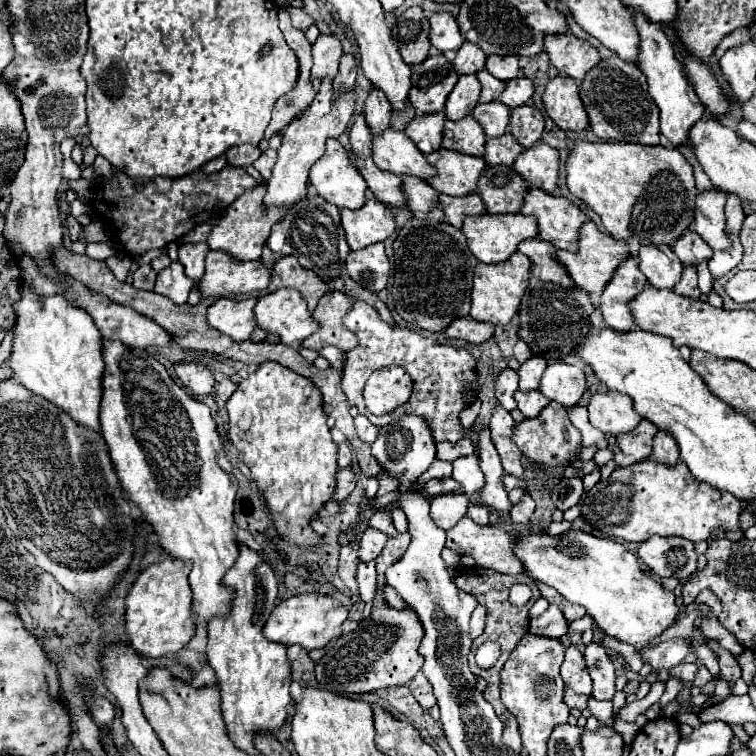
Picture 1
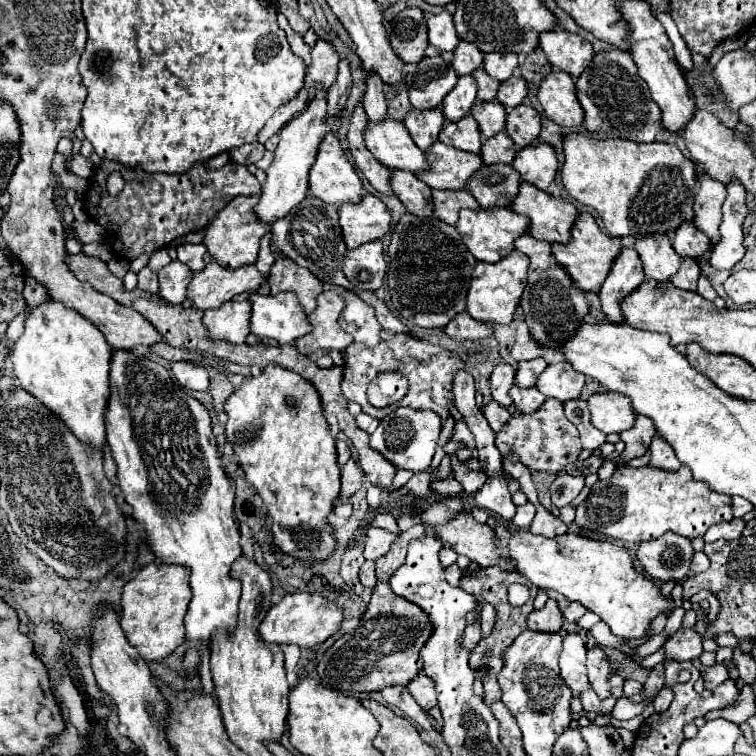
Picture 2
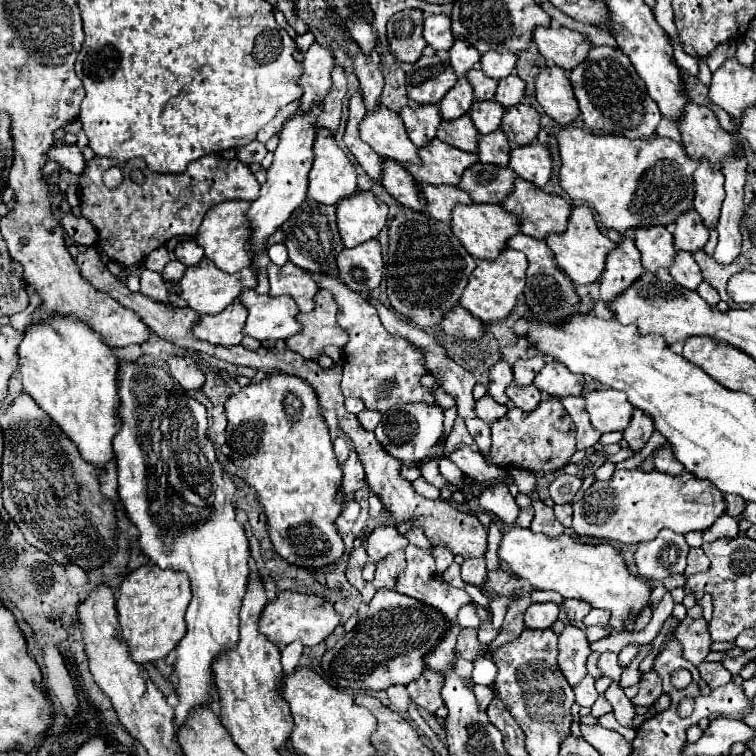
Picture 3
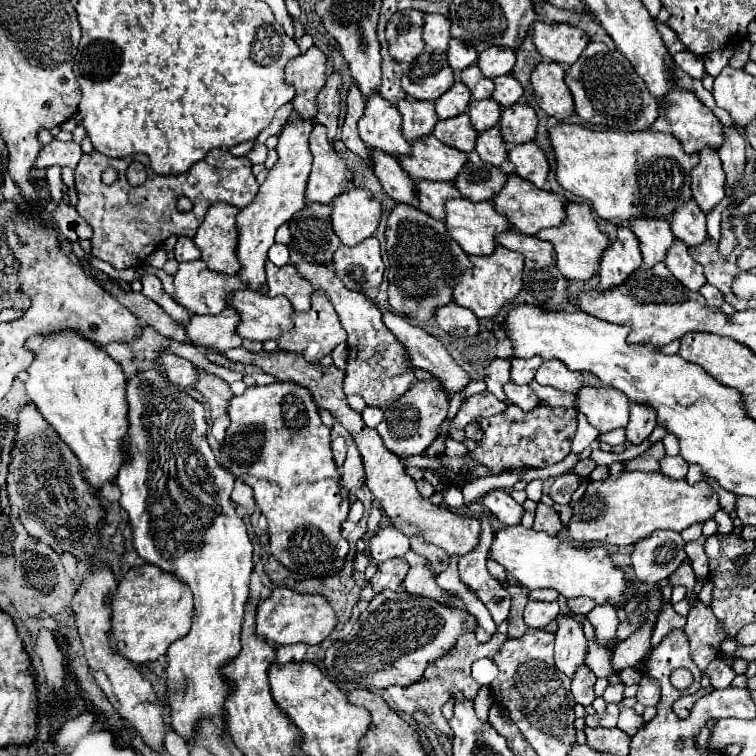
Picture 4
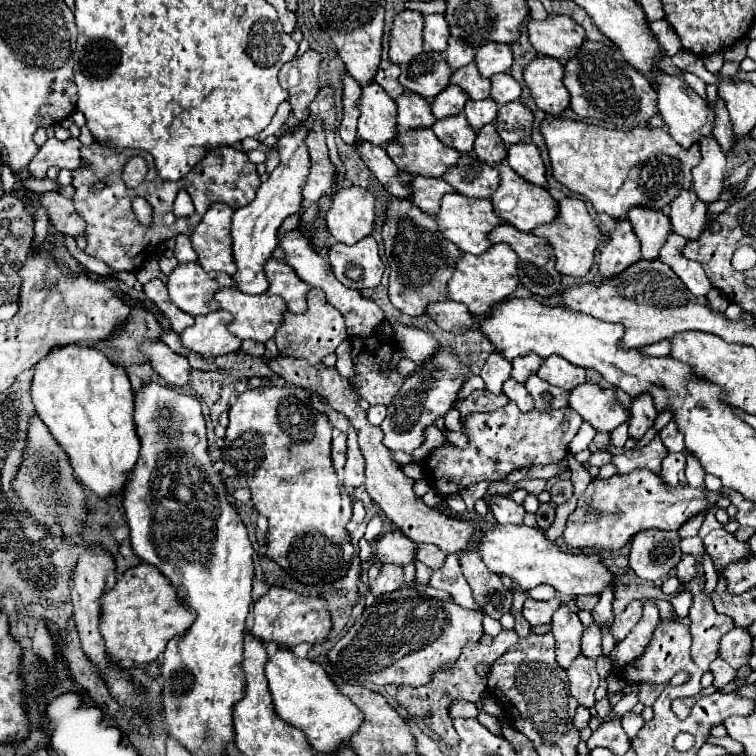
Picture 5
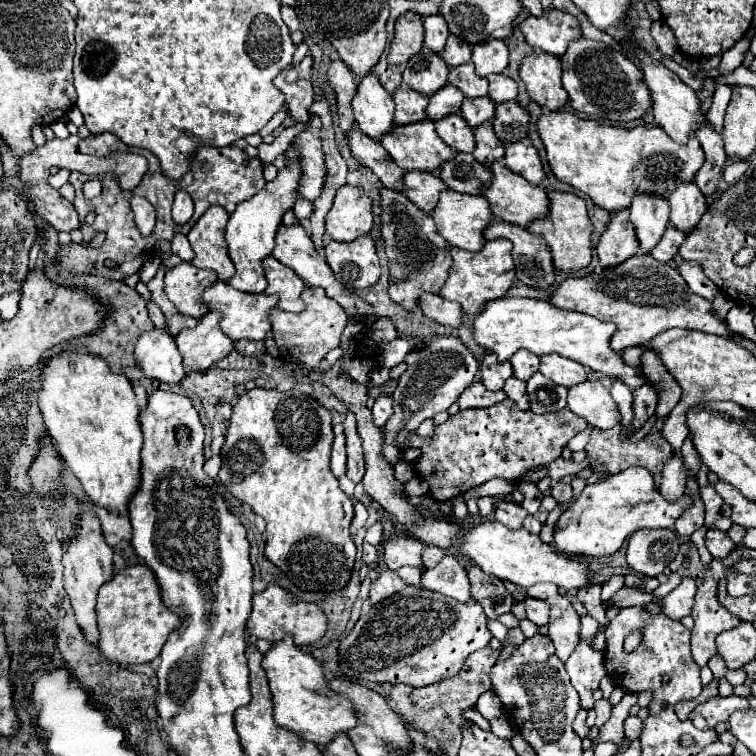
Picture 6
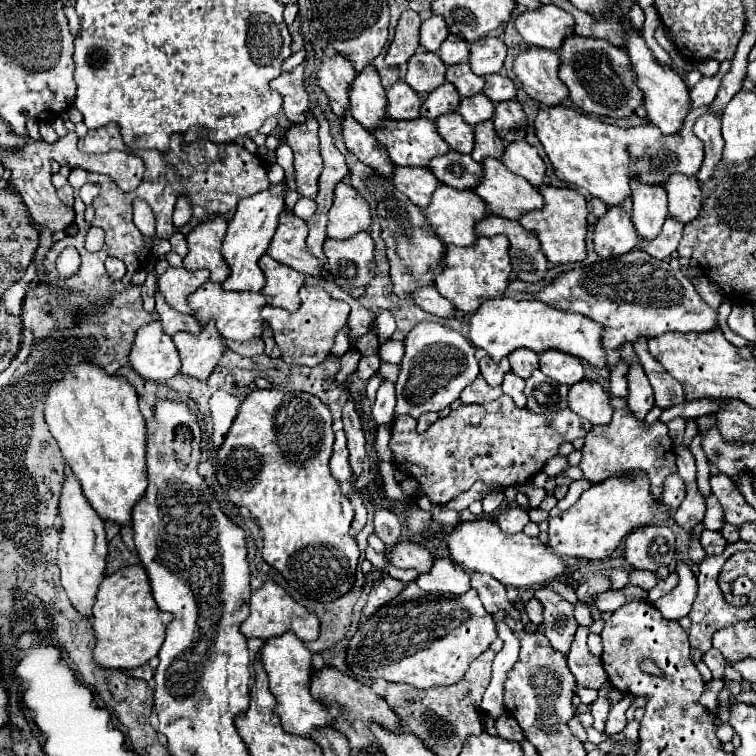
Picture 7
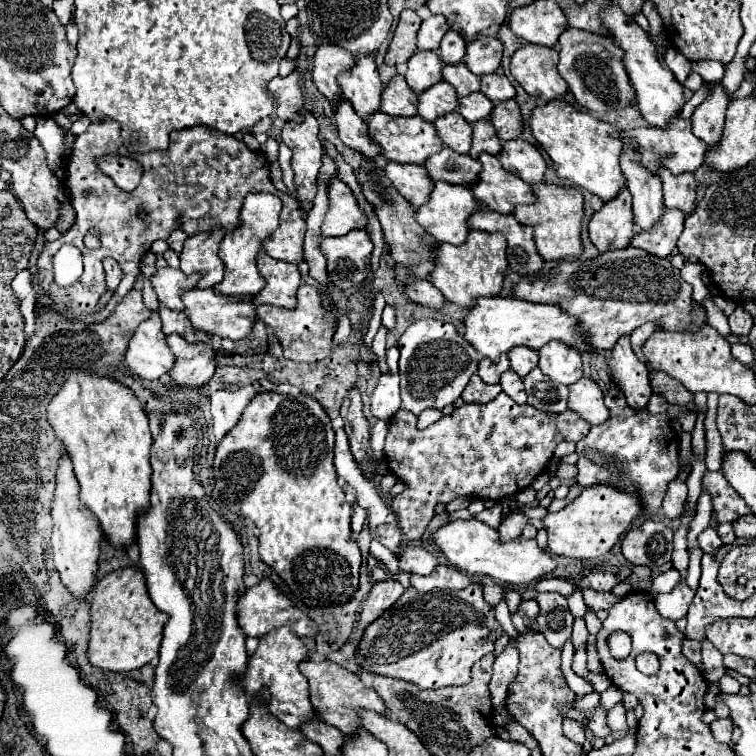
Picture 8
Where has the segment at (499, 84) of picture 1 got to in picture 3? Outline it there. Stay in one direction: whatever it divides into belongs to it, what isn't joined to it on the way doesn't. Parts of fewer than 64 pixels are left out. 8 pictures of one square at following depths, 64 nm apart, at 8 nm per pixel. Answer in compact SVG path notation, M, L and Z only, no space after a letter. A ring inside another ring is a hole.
M480 68L468 70L466 72L466 78L468 78L468 82L474 88L476 100L492 100L494 98L494 92L496 92L496 84L498 82L492 80L492 78L488 78L488 76L484 76Z

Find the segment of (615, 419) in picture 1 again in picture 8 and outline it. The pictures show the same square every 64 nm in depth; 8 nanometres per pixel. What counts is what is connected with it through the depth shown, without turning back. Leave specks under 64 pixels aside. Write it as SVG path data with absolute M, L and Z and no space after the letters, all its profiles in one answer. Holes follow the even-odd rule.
M580 378L568 386L568 408L578 412L590 424L602 424L610 416L604 404L604 394L600 386L590 378Z

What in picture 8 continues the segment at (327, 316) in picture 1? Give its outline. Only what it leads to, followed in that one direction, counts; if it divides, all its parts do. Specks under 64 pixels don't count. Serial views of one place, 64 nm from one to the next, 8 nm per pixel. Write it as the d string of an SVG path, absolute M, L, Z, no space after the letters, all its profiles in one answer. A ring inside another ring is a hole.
M302 284L296 292L296 308L292 308L292 310L270 306L270 304L260 304L256 308L256 318L272 328L272 332L282 342L284 358L288 358L288 360L312 364L330 354L330 340L336 332L336 312L332 310L330 318L326 318L322 314L322 300L320 300L316 286Z

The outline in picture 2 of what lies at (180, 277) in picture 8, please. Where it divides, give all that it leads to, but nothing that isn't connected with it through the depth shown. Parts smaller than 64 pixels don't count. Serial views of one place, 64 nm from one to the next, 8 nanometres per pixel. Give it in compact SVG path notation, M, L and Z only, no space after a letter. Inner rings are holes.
M206 256L206 268L200 272L192 272L192 280L188 284L188 298L192 300L192 308L196 310L214 310L224 302L230 302L236 294L256 292L264 276L256 270L254 264L242 266L238 270L226 270L214 262L214 258Z

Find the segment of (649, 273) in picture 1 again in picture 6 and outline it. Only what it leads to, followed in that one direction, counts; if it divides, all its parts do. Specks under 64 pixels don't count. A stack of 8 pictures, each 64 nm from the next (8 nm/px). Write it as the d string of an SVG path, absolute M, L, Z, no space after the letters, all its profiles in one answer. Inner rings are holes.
M642 192L630 204L630 222L636 228L642 252L650 252L668 226L670 206L666 198Z

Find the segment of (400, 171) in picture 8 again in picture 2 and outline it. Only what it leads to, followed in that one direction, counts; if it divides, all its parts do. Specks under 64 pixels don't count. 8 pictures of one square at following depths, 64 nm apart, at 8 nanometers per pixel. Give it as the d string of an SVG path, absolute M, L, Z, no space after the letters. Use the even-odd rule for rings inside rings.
M432 190L432 200L434 200L434 216L452 226L458 220L460 208L478 208L478 202L466 190Z

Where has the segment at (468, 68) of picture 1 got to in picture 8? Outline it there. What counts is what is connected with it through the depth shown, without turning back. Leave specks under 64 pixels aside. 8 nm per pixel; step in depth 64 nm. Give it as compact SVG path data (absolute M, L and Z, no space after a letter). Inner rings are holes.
M448 30L440 42L440 58L444 64L458 64L466 54L466 42L456 30Z

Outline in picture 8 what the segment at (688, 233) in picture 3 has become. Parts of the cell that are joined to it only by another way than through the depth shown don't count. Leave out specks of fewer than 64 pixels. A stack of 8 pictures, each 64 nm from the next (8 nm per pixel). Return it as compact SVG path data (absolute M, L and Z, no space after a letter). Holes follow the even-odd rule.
M664 166L660 168L660 178L664 182L664 204L668 208L678 208L684 214L690 214L694 210L696 200L696 180L690 172L674 176Z

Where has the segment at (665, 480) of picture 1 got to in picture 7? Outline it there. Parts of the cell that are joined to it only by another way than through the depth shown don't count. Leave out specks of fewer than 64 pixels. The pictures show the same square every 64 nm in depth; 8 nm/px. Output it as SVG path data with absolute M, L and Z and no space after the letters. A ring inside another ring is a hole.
M636 472L632 478L612 476L604 482L592 484L586 492L582 492L580 500L558 514L556 518L548 520L548 546L558 556L572 556L572 558L606 558L610 556L622 538L638 526L644 524L664 524L672 516L666 514L666 508L650 496L648 482L644 474Z

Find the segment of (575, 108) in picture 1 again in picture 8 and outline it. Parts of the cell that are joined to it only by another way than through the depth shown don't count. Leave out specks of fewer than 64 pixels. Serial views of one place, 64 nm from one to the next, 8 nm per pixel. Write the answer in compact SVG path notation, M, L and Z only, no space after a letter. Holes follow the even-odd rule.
M524 44L512 54L510 72L514 80L530 94L546 102L562 98L568 90L566 80L558 74L556 48Z

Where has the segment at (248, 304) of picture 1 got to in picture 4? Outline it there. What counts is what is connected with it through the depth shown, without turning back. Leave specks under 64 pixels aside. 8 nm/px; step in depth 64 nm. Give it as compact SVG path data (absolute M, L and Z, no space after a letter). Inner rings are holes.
M224 308L216 316L192 316L190 326L186 328L186 336L196 348L226 352L242 344L242 338L236 334L236 326L238 314L234 314L230 308Z

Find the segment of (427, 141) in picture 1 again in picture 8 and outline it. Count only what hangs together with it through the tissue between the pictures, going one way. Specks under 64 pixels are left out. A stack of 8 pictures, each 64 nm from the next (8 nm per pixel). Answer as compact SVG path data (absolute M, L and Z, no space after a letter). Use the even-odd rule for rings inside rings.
M396 74L382 92L380 110L390 116L414 116L418 106L418 96L410 90L404 76Z

